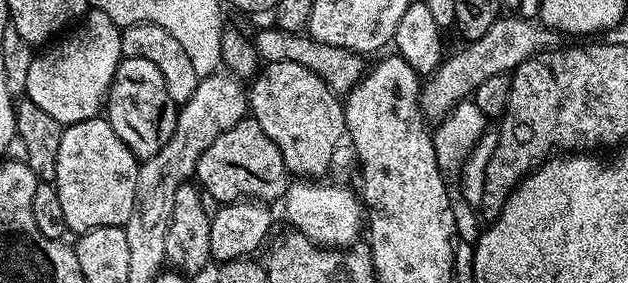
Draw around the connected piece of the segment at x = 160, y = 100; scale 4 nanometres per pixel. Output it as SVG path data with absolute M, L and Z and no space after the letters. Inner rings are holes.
M124 56L112 79L106 101L106 119L108 125L126 142L126 146L138 158L147 158L158 154L162 146L174 134L178 105L172 101L166 91L166 78L162 78L162 70L154 66L154 62L146 62L146 58Z

